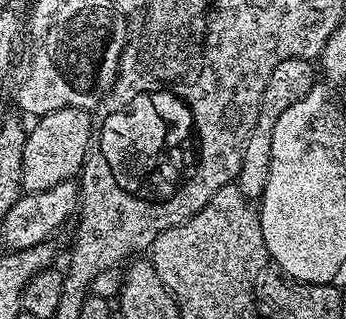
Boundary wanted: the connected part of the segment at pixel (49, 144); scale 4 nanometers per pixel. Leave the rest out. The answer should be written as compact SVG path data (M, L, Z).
M62 108L38 117L32 123L35 125L30 125L23 151L24 193L49 190L49 186L75 180L82 173L93 139L91 118L93 122L92 113L82 108Z

